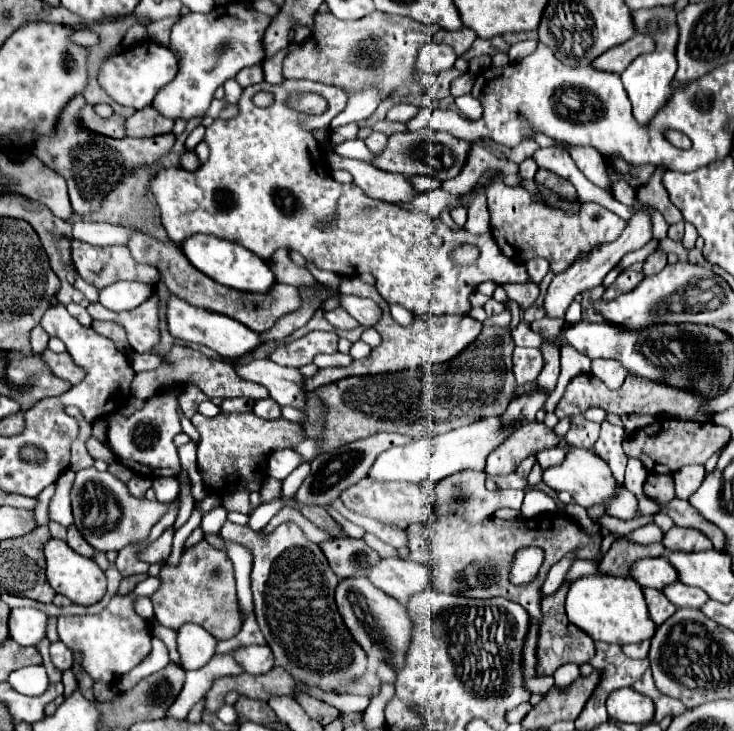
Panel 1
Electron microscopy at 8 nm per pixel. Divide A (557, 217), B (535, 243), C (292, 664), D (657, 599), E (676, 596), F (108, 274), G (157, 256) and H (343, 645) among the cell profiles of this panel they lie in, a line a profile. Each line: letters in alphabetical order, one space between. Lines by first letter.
A B
C H
D
E
F
G

